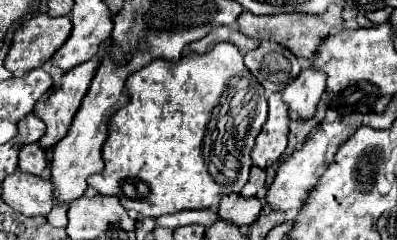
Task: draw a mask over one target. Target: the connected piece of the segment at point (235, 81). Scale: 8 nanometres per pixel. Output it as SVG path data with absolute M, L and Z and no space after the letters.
M221 42L212 51L204 53L204 55L188 53L188 55L182 55L182 59L178 59L178 61L154 59L154 61L150 61L148 65L144 65L142 69L138 69L136 73L132 73L128 77L126 93L130 97L128 105L118 109L116 115L112 115L112 119L108 121L108 135L106 135L106 141L102 145L104 171L88 177L88 185L90 187L94 187L102 195L118 197L124 209L134 209L134 211L142 213L144 217L154 217L154 219L160 217L160 215L170 215L170 213L178 213L178 211L186 211L186 209L208 209L208 207L216 209L224 195L240 193L240 189L248 181L248 173L250 173L250 167L252 167L250 151L254 147L256 135L260 133L260 127L266 121L268 107L266 107L264 87L260 87L260 83L256 83L256 79L252 79L252 73L246 69L238 47L232 47L232 43Z

